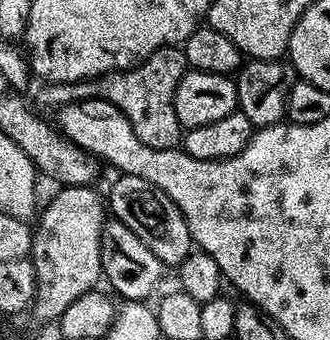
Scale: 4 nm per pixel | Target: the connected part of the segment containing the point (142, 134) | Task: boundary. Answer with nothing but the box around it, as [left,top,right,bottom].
[40,44,186,150]

